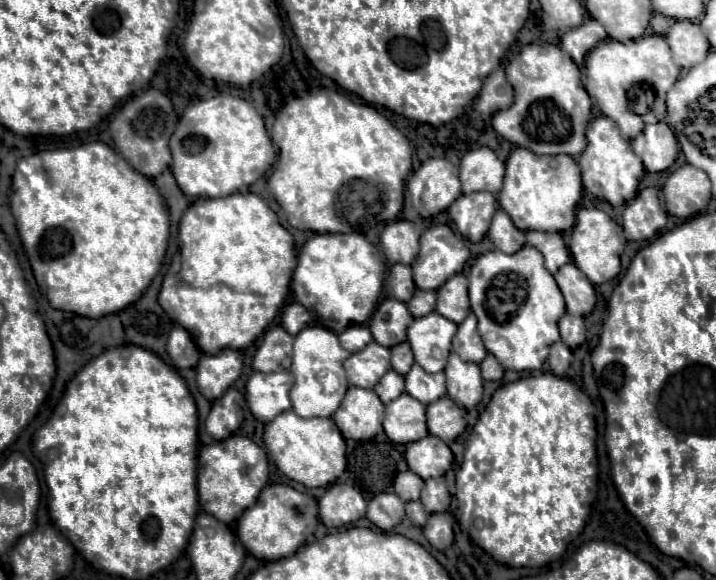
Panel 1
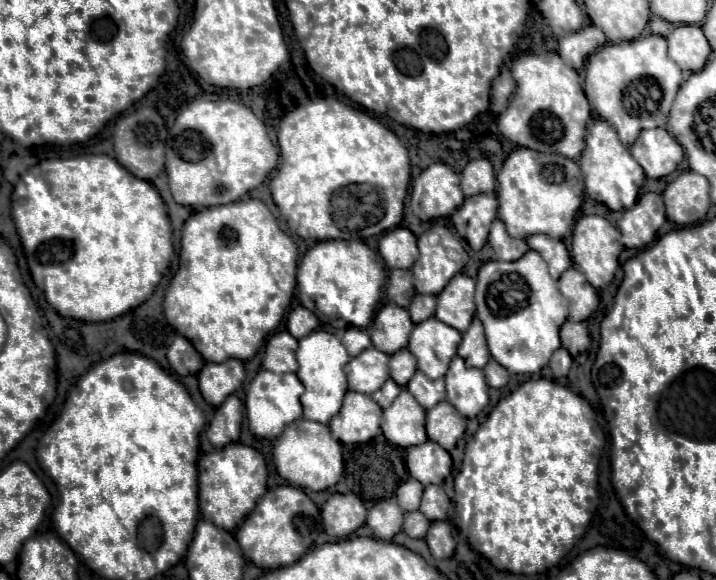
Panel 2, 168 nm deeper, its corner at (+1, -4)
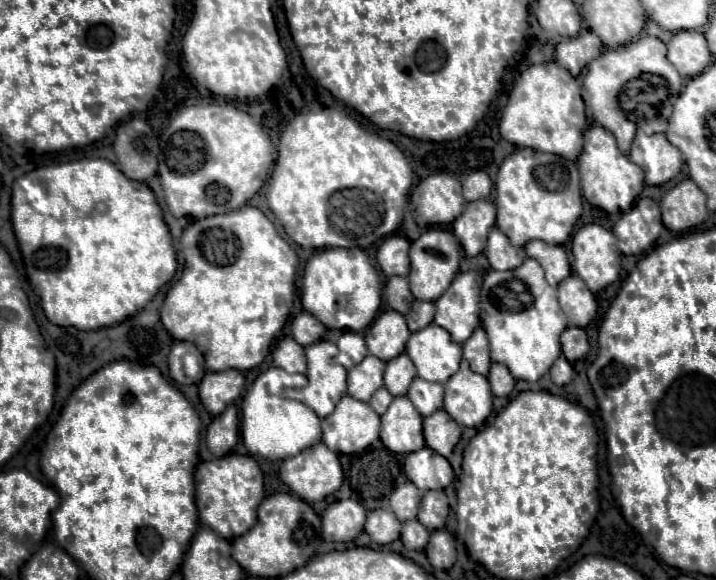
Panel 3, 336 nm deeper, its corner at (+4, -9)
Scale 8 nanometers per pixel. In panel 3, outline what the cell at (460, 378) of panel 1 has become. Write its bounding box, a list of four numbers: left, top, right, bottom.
[445,359,493,427]

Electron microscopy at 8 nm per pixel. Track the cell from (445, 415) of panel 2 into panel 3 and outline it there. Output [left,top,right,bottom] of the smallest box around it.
[423,409,461,457]

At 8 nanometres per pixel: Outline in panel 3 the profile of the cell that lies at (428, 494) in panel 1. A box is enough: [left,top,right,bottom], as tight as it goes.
[419,491,449,531]

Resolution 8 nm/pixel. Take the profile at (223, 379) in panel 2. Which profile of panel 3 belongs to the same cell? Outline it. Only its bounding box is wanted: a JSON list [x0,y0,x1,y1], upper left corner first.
[199,369,245,415]

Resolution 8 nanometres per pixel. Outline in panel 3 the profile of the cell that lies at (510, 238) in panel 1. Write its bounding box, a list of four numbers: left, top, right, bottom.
[485,227,527,271]

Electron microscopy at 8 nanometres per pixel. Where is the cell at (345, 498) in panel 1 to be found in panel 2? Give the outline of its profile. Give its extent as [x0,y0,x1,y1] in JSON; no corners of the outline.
[322,494,366,536]

